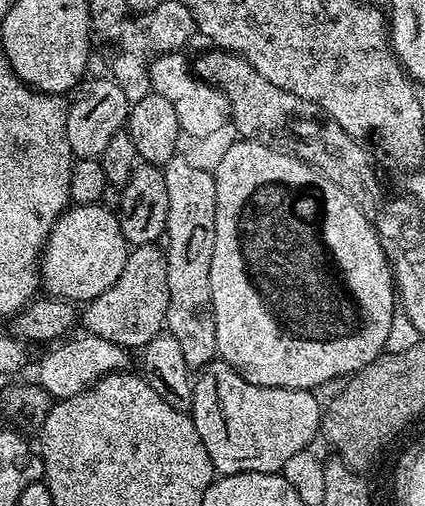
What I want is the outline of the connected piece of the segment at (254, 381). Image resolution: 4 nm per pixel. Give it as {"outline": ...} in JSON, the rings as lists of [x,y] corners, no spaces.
{"outline":[[[245,137],[235,138],[235,143],[223,153],[218,159],[218,164],[212,167],[212,174],[216,181],[216,237],[214,238],[214,248],[212,249],[212,269],[210,270],[210,284],[212,285],[212,309],[214,310],[214,320],[216,321],[216,345],[218,346],[218,355],[221,362],[244,376],[252,385],[261,387],[283,387],[284,389],[300,389],[308,391],[318,389],[321,383],[330,383],[333,379],[341,380],[343,377],[349,377],[354,372],[364,369],[380,354],[386,351],[386,341],[388,339],[388,329],[392,329],[392,321],[396,314],[396,284],[394,281],[394,272],[390,266],[390,260],[386,258],[386,248],[382,239],[378,235],[378,230],[368,221],[368,217],[356,205],[356,201],[344,189],[340,189],[328,177],[321,175],[315,167],[309,167],[303,159],[296,158],[295,155],[289,155],[286,151],[280,151],[277,147],[269,147],[267,143],[257,143],[254,139]]]}

